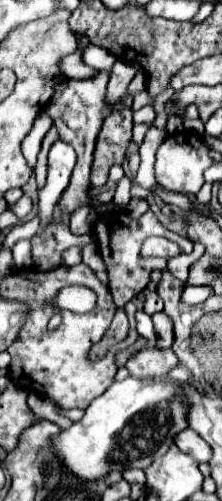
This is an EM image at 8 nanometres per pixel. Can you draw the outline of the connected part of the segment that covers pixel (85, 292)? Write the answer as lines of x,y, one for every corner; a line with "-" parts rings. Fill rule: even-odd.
67,285
55,297
53,305
57,309
69,309
71,313
91,313
97,305
97,295
83,285

